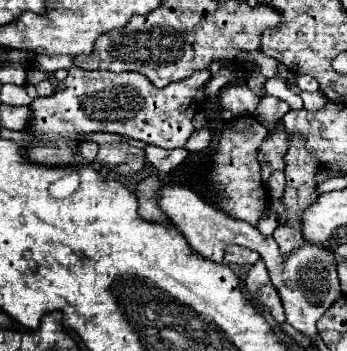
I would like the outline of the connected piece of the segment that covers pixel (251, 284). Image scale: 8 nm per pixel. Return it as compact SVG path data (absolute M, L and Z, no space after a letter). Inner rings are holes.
M258 260L250 272L248 272L248 278L246 278L246 290L252 298L258 298L260 304L264 306L264 310L268 310L276 322L284 324L286 318L284 318L284 310L282 310L282 304L280 304L280 298L278 298L278 292L276 288L272 286L270 282L270 276L268 276L268 270L264 266L262 260Z

